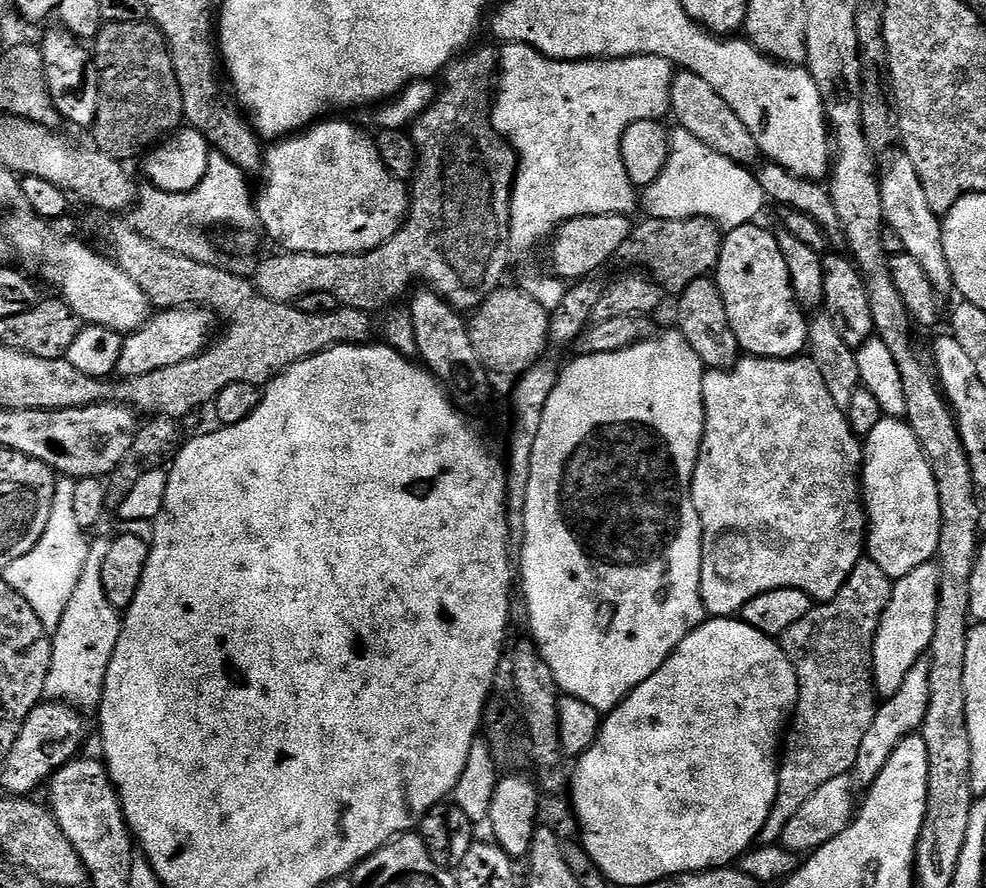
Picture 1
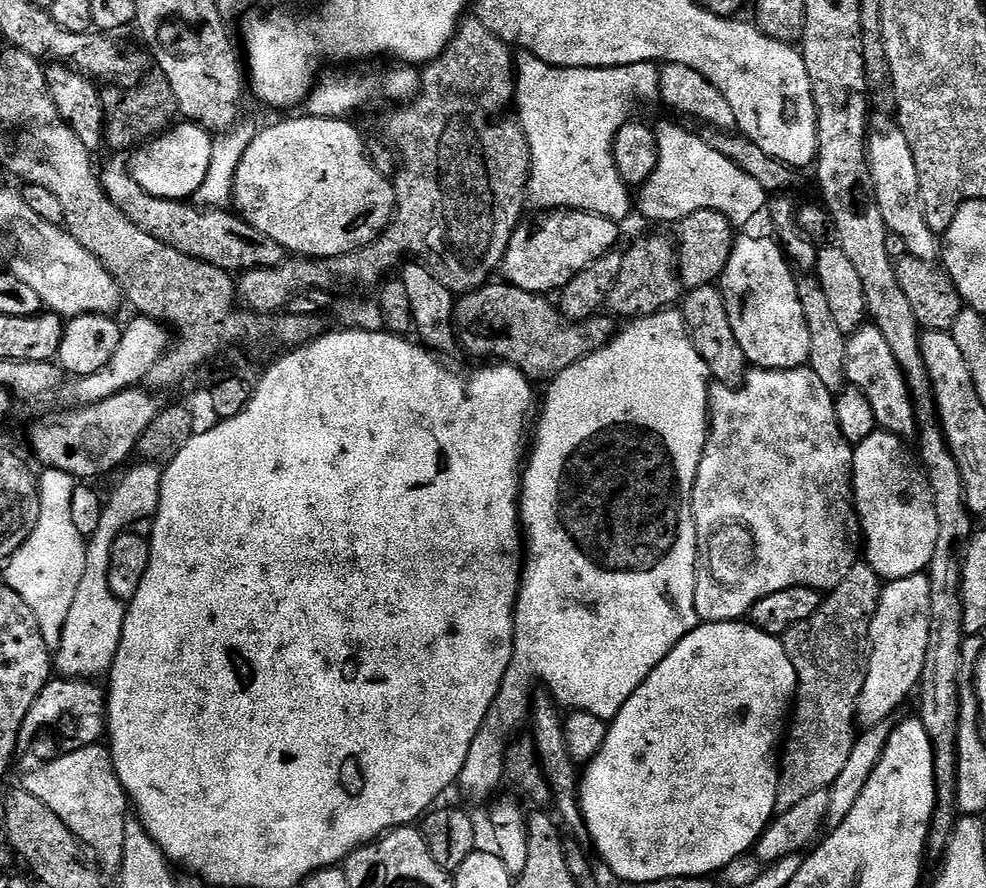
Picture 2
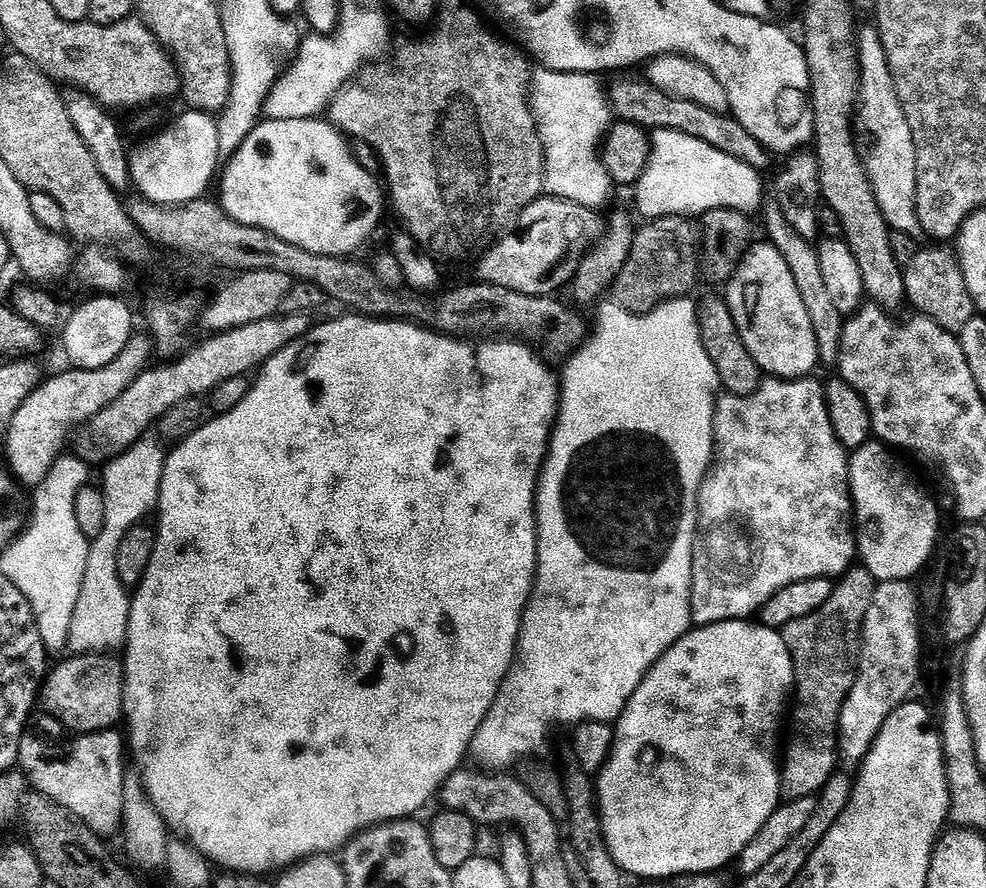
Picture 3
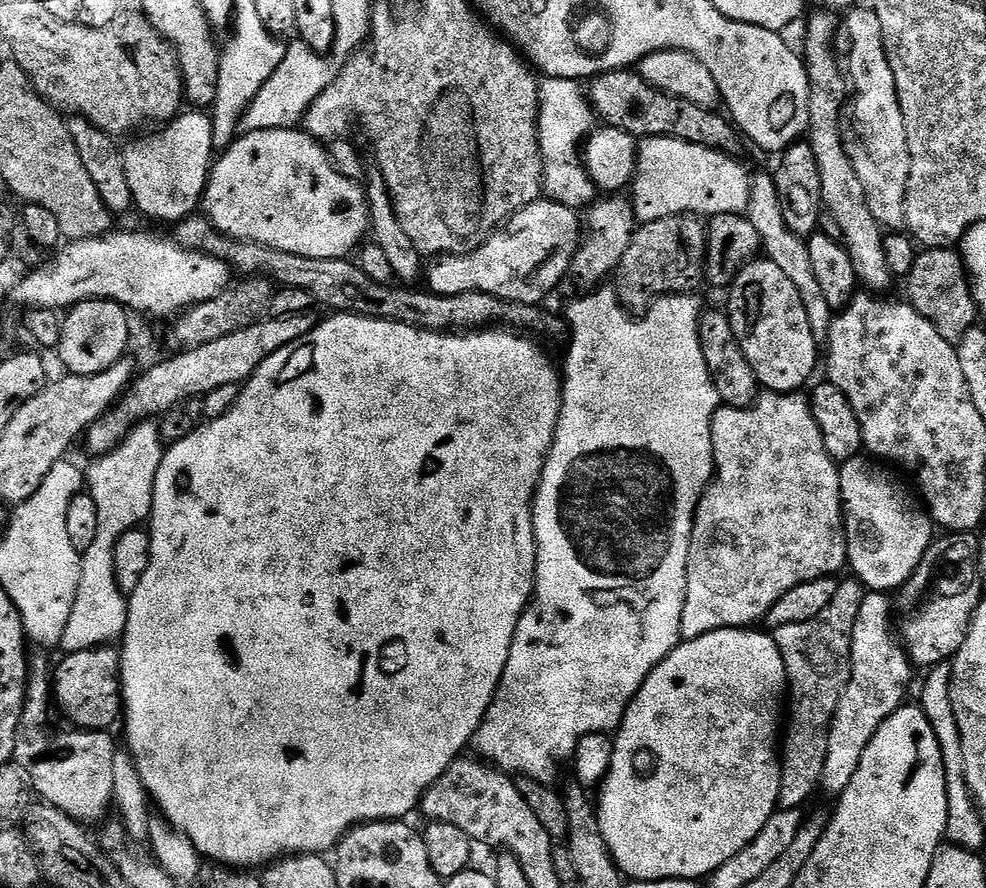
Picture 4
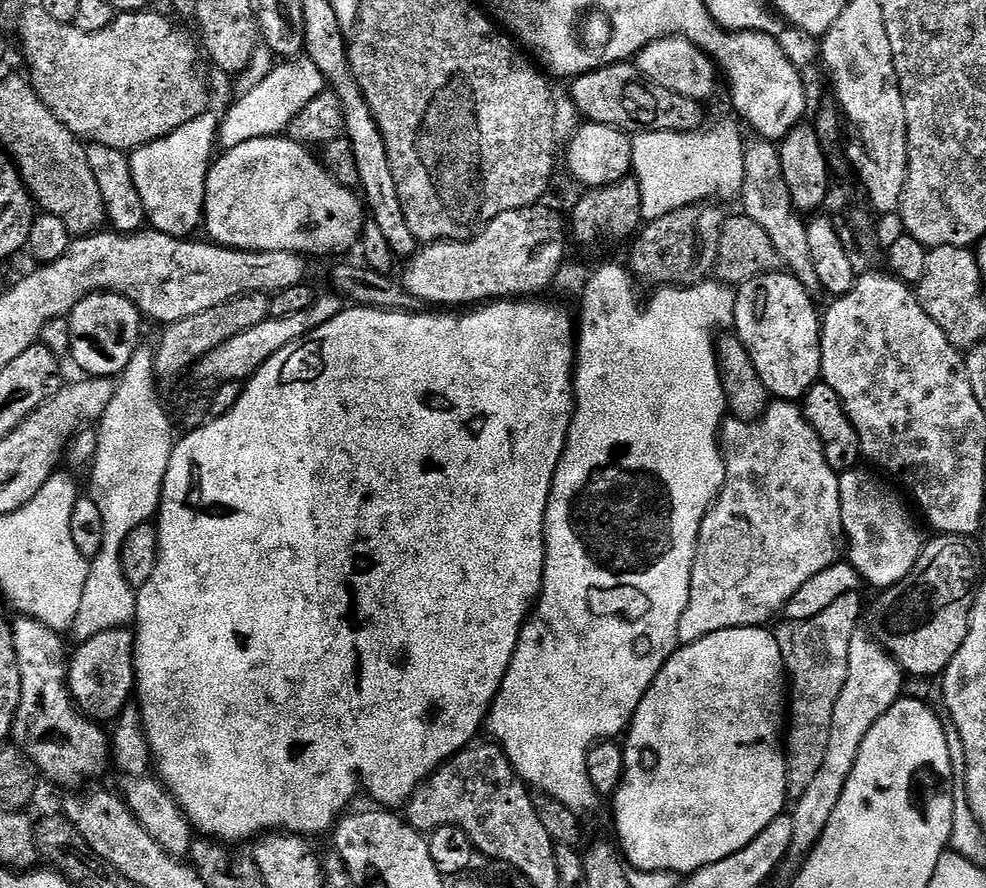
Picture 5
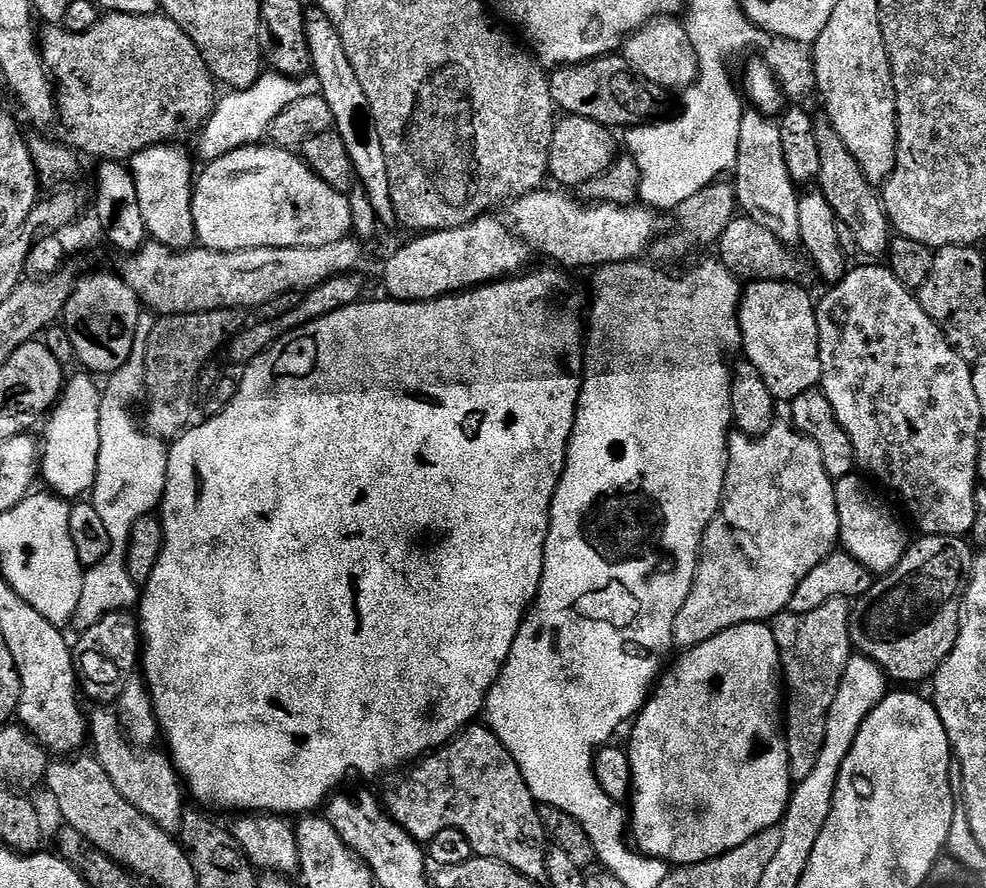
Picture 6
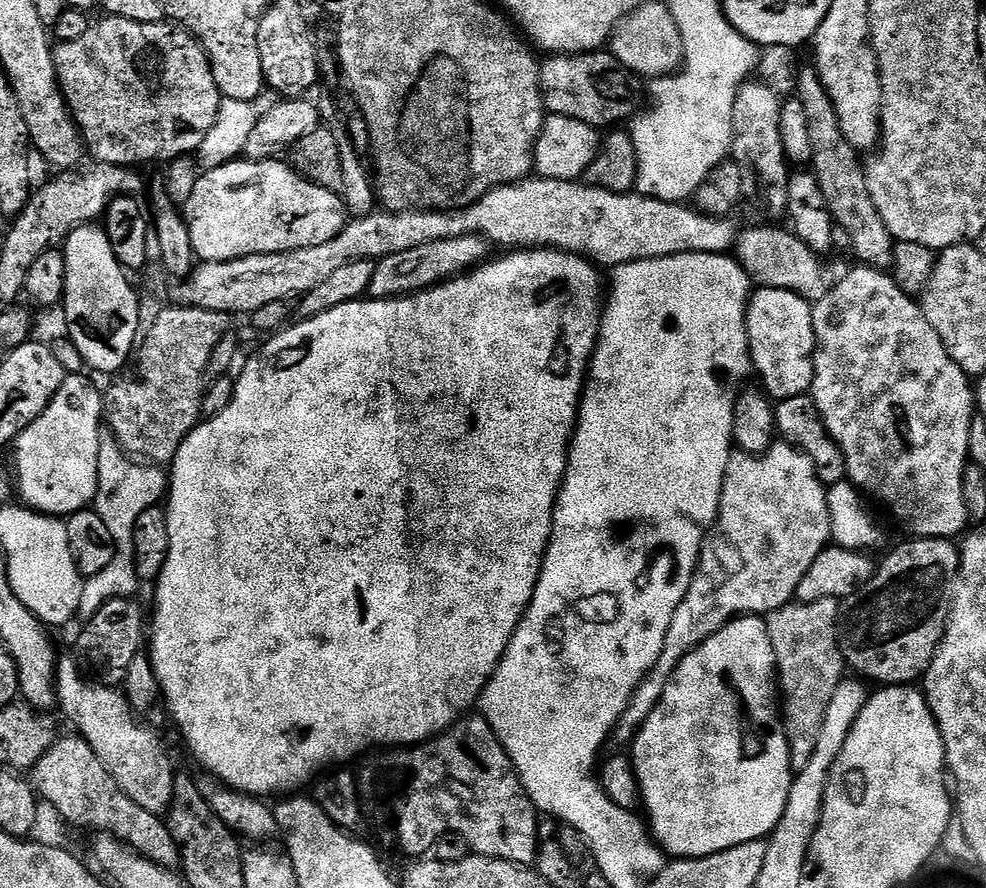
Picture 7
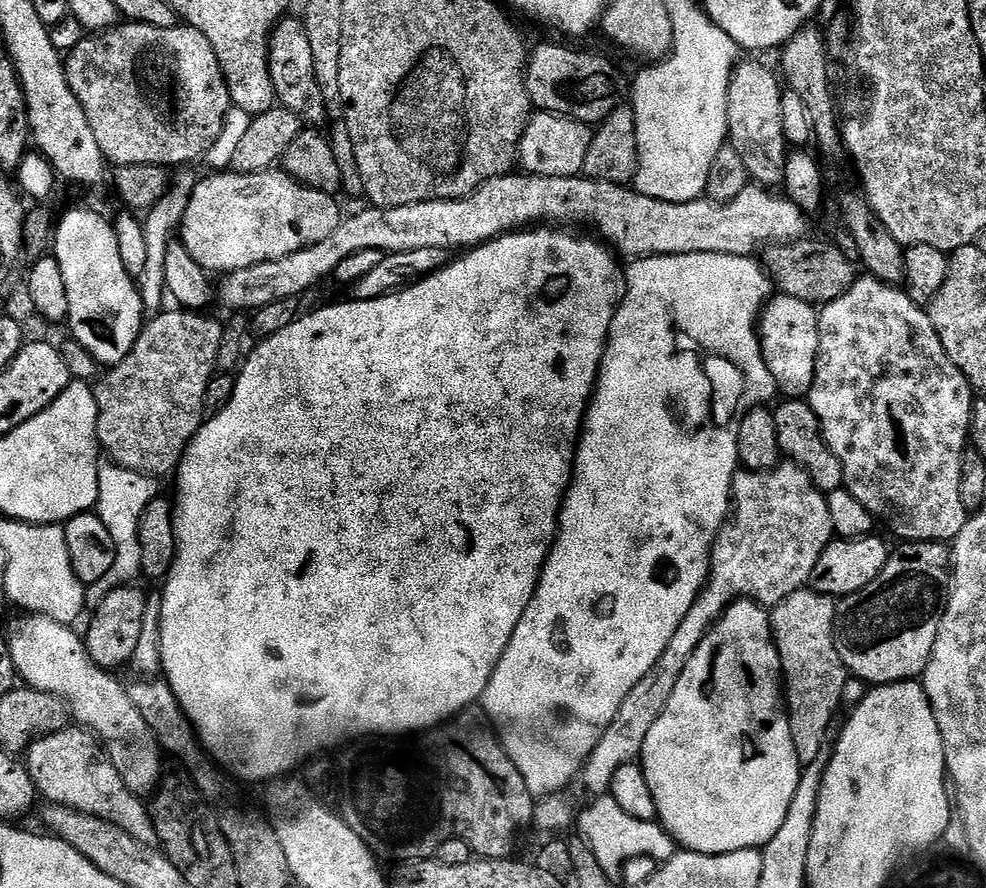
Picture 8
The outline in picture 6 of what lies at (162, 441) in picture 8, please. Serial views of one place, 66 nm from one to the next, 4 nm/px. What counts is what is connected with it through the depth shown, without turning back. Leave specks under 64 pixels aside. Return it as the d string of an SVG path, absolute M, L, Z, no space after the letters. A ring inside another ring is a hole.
M219 308L209 312L157 319L154 332L150 336L149 348L146 350L146 378L144 379L148 409L144 412L144 420L142 416L142 424L149 436L154 436L159 441L172 442L193 423L192 403L196 400L196 379L199 378L200 371L207 366L208 359L220 347L221 351L232 337L245 327L244 316L245 313L238 308Z

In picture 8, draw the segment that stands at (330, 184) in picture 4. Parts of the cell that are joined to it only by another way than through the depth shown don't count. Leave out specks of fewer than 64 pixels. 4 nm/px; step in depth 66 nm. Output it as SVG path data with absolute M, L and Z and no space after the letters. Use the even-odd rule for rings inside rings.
M227 170L213 175L208 177L205 175L199 181L186 208L185 218L178 229L179 239L183 241L191 258L194 258L194 261L198 262L208 274L214 272L227 274L234 270L246 270L248 266L262 262L286 258L298 250L323 242L326 238L330 238L330 234L334 234L334 230L338 230L342 211L340 212L339 206L336 205L337 197L300 184L283 170L254 174Z

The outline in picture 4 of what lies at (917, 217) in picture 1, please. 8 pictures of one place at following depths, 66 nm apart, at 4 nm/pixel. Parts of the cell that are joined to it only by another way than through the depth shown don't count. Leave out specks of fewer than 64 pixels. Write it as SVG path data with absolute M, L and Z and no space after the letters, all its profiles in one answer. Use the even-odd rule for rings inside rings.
M857 6L847 13L848 17L843 17L842 20L842 40L848 43L848 60L846 56L846 75L851 88L854 93L854 99L850 104L850 112L852 108L852 116L856 119L856 148L854 144L854 151L851 153L852 161L854 162L854 170L858 173L858 178L862 178L862 190L866 190L866 202L870 202L870 210L874 213L874 218L888 230L900 230L907 225L906 216L906 198L908 194L908 183L910 182L910 146L906 138L906 122L902 118L902 106L898 102L898 90L894 86L894 70L890 70L890 62L888 55L884 49L882 42L882 22L878 22L878 14L875 7Z

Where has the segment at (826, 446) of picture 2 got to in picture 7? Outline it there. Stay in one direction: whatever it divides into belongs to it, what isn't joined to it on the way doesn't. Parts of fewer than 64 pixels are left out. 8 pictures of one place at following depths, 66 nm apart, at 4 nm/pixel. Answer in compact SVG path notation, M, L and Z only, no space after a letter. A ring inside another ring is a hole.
M777 442L760 456L733 451L722 488L720 515L716 517L716 523L712 525L712 531L704 541L704 547L700 549L700 566L696 570L696 576L692 579L686 598L682 600L682 606L678 606L678 610L674 612L674 622L670 622L670 630L666 632L666 642L662 646L658 662L644 675L644 681L636 687L628 709L620 716L620 722L614 729L615 739L620 739L624 746L631 745L646 718L650 718L650 714L666 694L666 686L686 654L702 646L702 642L718 634L718 630L725 628L738 616L764 618L769 612L793 603L798 582L806 578L806 570L814 566L814 558L818 558L818 554L829 547L831 540L828 488L818 478L814 462L802 449L787 442Z

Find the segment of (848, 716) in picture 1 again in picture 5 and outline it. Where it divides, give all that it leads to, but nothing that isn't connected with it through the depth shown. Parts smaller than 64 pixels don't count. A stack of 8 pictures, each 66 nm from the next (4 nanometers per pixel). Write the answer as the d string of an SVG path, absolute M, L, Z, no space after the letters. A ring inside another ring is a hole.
M860 592L842 594L822 614L814 618L797 620L791 624L781 623L774 635L778 642L778 650L782 650L782 658L786 661L786 684L790 689L790 703L786 708L786 755L788 758L788 795L795 798L810 786L814 774L818 774L822 766L822 758L826 758L826 746L830 742L830 726L834 718L834 706L842 694L842 686L846 684L846 670L850 666L850 638L861 627L860 624Z

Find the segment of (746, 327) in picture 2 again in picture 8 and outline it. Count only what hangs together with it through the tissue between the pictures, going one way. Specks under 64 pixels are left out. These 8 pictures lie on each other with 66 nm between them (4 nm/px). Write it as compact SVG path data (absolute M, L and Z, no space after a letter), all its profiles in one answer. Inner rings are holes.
M776 294L765 304L758 321L760 345L766 358L766 366L781 397L799 400L807 397L808 391L814 386L819 321L819 311L813 305L802 302L802 298Z

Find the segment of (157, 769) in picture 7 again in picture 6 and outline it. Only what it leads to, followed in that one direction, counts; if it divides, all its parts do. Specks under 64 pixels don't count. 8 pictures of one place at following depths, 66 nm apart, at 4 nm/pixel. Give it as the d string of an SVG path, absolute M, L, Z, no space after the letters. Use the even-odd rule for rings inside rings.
M96 706L93 709L88 720L90 748L102 770L106 770L110 782L114 782L118 794L122 794L122 798L126 798L126 802L130 802L134 810L142 810L142 814L146 814L146 818L150 818L150 822L154 822L162 830L173 834L179 833L186 820L186 811L184 812L186 792L182 787L180 773L171 759L160 750L141 750L132 747L130 741L125 738L120 728L120 720L111 707Z

